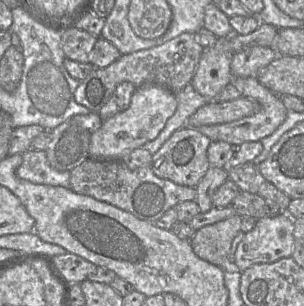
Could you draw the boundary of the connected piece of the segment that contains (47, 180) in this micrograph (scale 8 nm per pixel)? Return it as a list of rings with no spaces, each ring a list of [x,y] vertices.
[[[29,149],[22,157],[22,164],[17,169],[19,178],[35,184],[70,188],[70,172],[52,168],[45,151]]]

